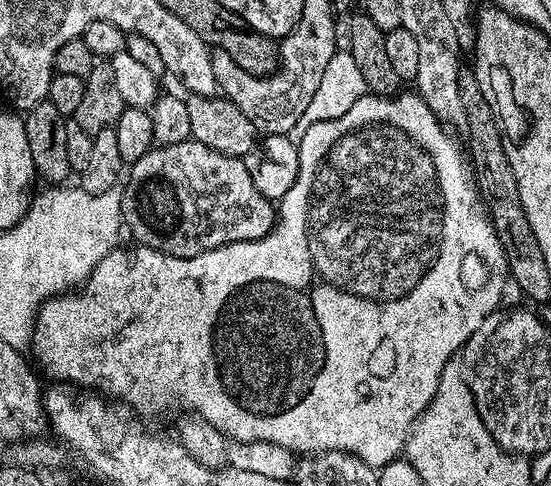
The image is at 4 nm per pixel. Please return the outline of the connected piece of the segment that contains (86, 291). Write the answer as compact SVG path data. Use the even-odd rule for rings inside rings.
M366 93L359 97L355 101L355 105L351 106L351 109L348 109L343 116L337 117L335 120L319 121L317 124L312 124L305 132L303 141L297 145L299 177L295 177L295 185L291 185L291 189L287 189L287 193L279 201L280 210L289 212L278 218L273 230L268 231L262 239L228 243L222 247L211 249L207 253L199 253L199 257L187 257L186 259L167 253L159 253L155 249L140 245L132 245L133 247L127 248L126 251L115 249L111 253L107 253L107 257L103 257L103 261L99 261L99 265L95 265L95 269L90 273L89 278L80 287L64 295L58 295L55 299L49 299L46 303L42 303L41 308L37 310L37 318L33 325L31 352L33 351L34 357L41 362L42 368L40 367L40 370L42 372L45 370L58 384L74 385L73 383L78 383L79 386L85 387L81 389L92 389L110 400L120 401L141 417L161 415L168 407L182 403L185 409L206 419L215 430L221 432L226 440L234 443L267 441L275 445L283 445L283 449L294 453L302 451L300 454L305 457L323 451L346 451L363 461L367 461L367 465L372 467L380 469L387 466L404 452L405 442L409 440L409 432L413 430L413 424L420 419L422 413L427 409L427 405L435 397L435 389L439 389L439 377L443 373L443 369L460 352L462 345L471 337L471 333L475 333L475 329L479 329L479 325L483 325L487 316L494 314L502 306L501 293L503 285L507 281L509 259L506 257L503 245L495 233L493 222L489 219L480 198L475 194L475 183L467 170L462 148L461 151L457 148L456 141L448 133L450 134L443 126L442 120L433 116L431 109L427 109L427 105L421 100L421 96L416 93L410 93L410 95L398 93L392 97ZM301 211L309 211L309 219Z

